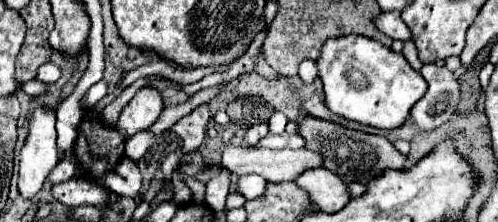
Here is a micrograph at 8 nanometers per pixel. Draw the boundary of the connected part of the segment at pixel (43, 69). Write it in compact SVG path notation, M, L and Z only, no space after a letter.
M45 63L45 65L41 65L41 67L37 69L35 79L43 81L43 83L53 83L53 81L59 79L59 67L53 65L53 63Z

